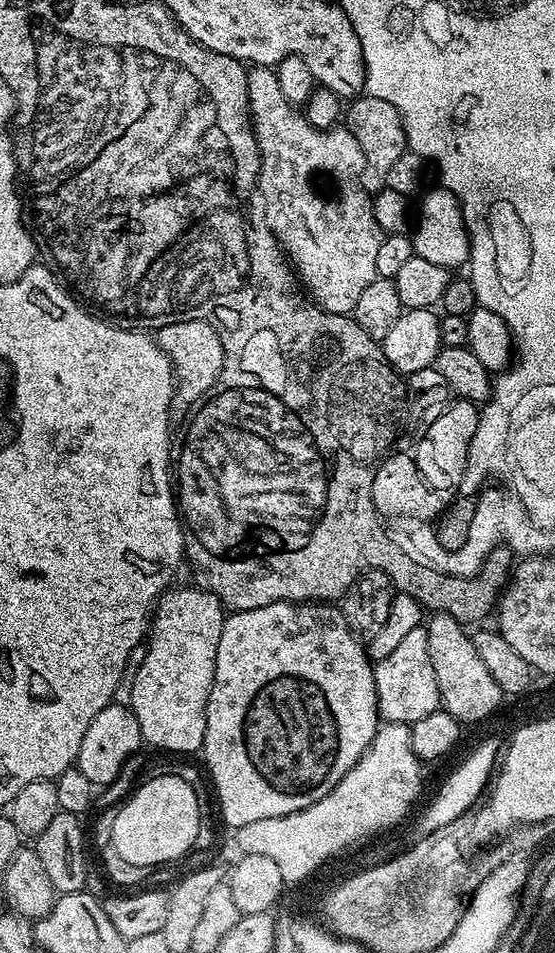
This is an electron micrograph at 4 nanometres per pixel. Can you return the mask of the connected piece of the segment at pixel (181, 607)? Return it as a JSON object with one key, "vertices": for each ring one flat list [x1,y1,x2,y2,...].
{"vertices":[[175,588,165,591,157,599,150,617,150,631,146,637,146,647,143,649,144,657,141,658,140,665,136,668,136,677,132,680,130,707,138,718,140,735,147,743,149,740,154,747,165,748,168,752,199,753,204,747,206,706,214,682,218,638,222,638,226,609,219,598,205,588]]}

